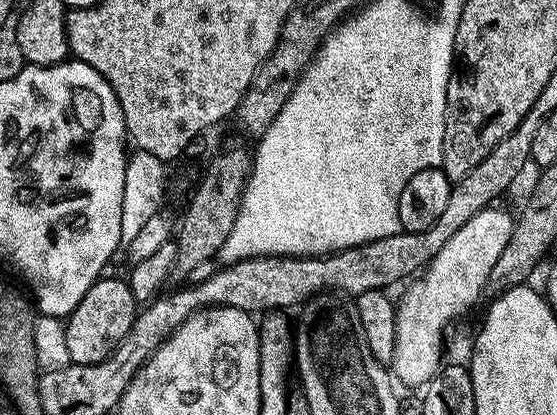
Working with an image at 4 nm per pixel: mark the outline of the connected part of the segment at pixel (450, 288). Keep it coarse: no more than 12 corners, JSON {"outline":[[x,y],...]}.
{"outline":[[479,210],[395,304],[391,372],[420,389],[486,295],[514,213]]}

